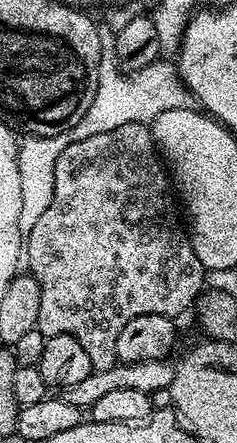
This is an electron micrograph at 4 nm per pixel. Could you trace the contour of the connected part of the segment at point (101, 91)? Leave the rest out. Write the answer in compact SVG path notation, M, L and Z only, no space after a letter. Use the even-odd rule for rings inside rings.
M104 54L100 58L100 73L94 90L94 102L90 102L90 110L78 118L78 122L53 136L25 135L16 149L18 166L18 187L21 191L22 210L18 213L21 229L31 228L38 218L50 206L50 198L54 194L54 166L62 150L82 138L90 138L94 134L106 134L106 130L114 130L123 124L151 125L162 110L175 108L191 108L194 97L184 85L180 77L179 67L175 63L157 62L145 68L121 70L111 55ZM116 67L118 69L116 69ZM120 71L120 72L119 72Z

